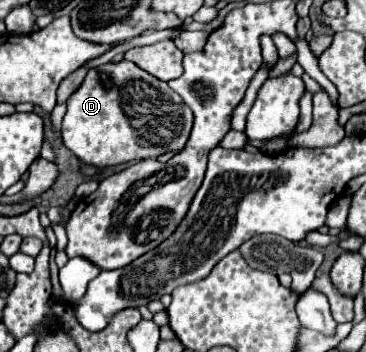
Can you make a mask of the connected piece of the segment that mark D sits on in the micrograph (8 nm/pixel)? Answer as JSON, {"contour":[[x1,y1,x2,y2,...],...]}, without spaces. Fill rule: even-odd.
{"contour":[[105,63,87,71,79,89,67,99,67,113,63,117,63,143,69,151,73,151,81,161,95,167,109,167,127,161,155,159,161,153,181,149,193,127,193,111,183,103,183,99,171,91,171,87,137,67,135,63]]}

